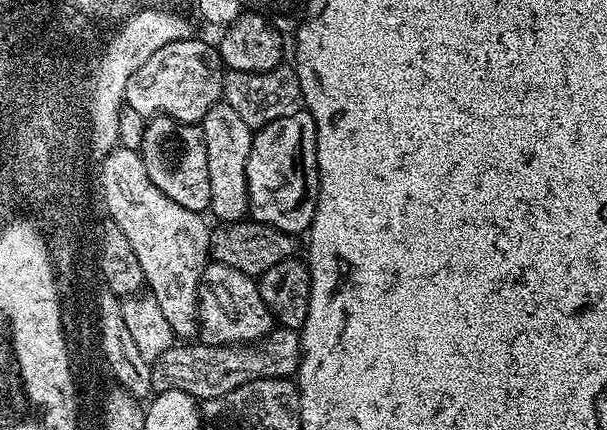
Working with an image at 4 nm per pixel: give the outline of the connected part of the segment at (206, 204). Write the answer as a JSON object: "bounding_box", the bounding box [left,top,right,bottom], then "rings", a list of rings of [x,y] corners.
{"bounding_box":[138,116,210,214],"rings":[[[168,116],[151,117],[144,125],[141,146],[138,149],[150,182],[174,198],[178,206],[186,206],[193,214],[204,214],[210,208],[210,166],[206,162],[204,129],[200,124],[183,124]]]}

